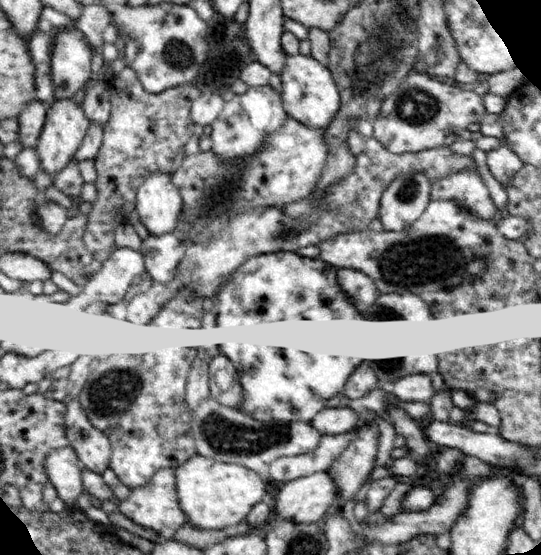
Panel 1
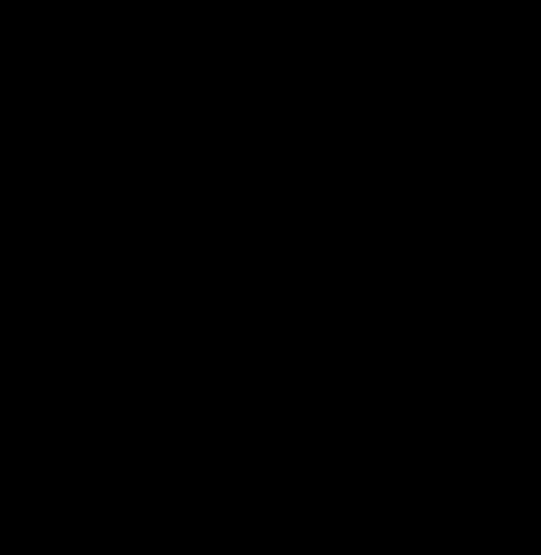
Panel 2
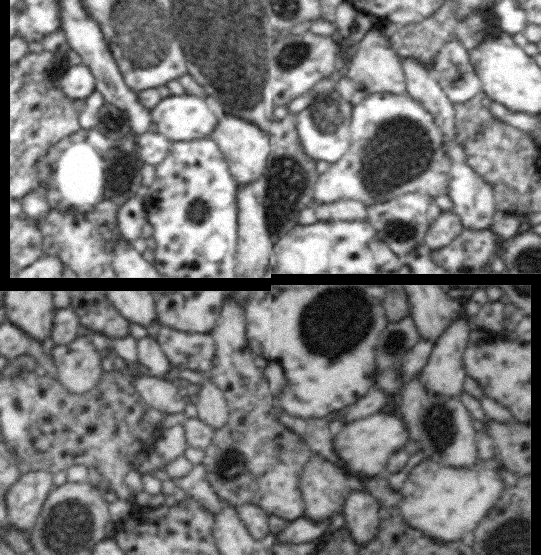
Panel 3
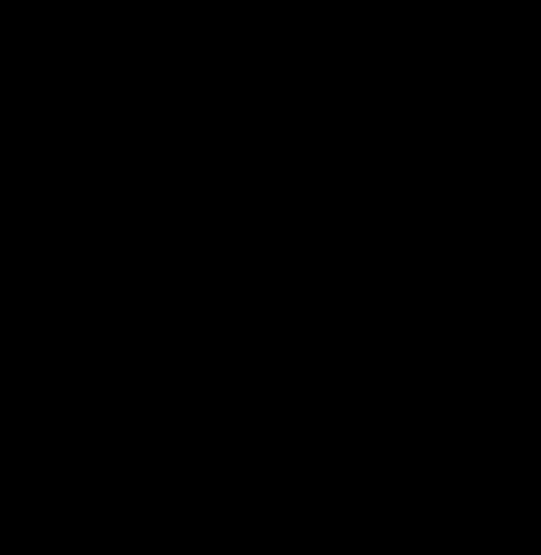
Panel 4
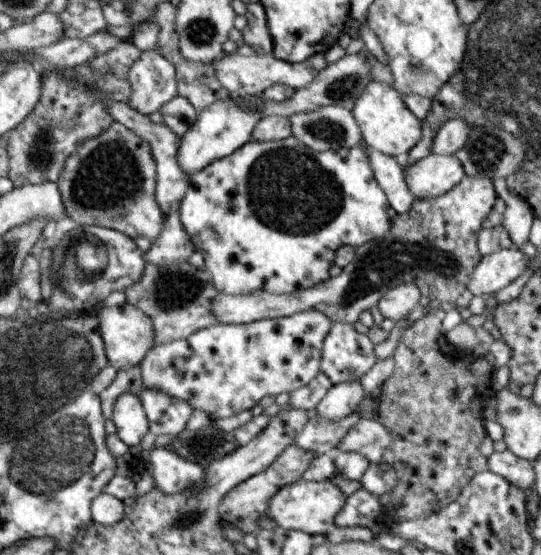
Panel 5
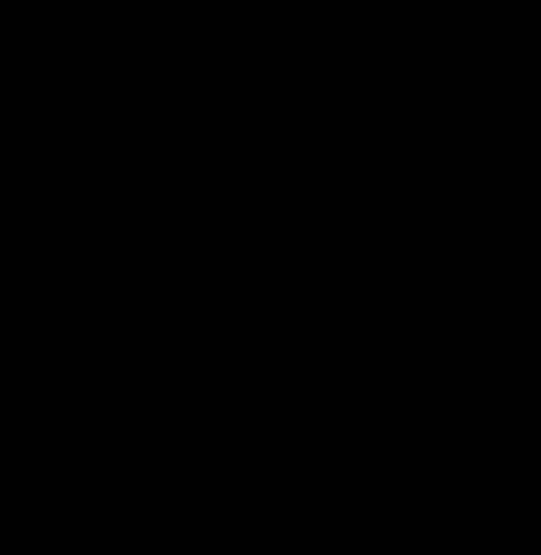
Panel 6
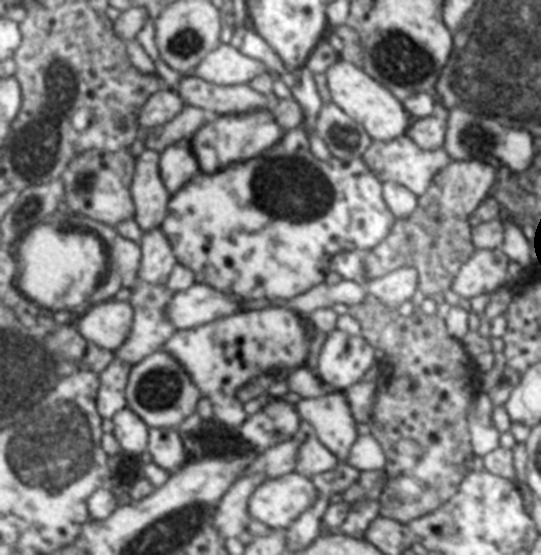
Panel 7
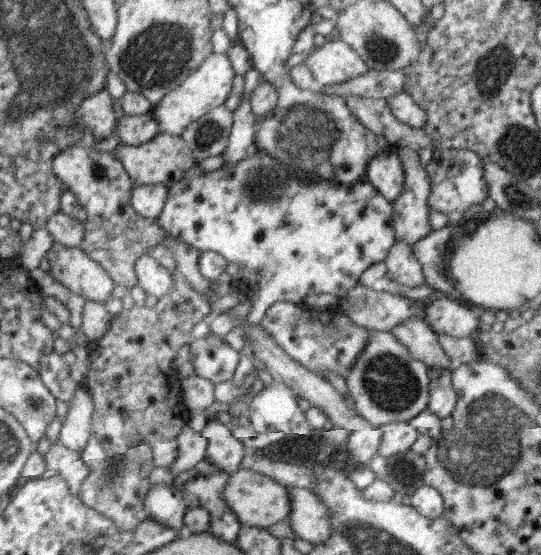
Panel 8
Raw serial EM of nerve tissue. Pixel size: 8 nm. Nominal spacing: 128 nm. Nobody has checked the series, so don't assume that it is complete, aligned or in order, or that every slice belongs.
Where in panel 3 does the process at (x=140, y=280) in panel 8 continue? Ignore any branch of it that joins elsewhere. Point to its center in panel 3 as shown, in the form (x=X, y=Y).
(x=212, y=411)

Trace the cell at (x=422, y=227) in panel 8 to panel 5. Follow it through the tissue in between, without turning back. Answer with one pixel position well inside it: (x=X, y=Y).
(x=172, y=184)

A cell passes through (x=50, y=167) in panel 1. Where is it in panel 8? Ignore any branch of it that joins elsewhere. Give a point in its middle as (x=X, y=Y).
(x=258, y=502)

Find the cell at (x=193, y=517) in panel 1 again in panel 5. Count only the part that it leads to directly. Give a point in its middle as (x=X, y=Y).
(x=386, y=124)

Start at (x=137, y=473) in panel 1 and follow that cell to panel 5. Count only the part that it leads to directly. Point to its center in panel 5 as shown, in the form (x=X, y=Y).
(x=434, y=246)

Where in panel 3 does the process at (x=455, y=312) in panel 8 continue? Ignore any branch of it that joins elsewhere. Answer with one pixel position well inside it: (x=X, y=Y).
(x=247, y=150)

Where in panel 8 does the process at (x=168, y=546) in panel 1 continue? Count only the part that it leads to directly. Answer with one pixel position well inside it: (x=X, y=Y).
(x=138, y=130)

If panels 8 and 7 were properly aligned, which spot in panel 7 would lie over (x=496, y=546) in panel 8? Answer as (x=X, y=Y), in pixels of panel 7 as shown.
(x=32, y=545)

